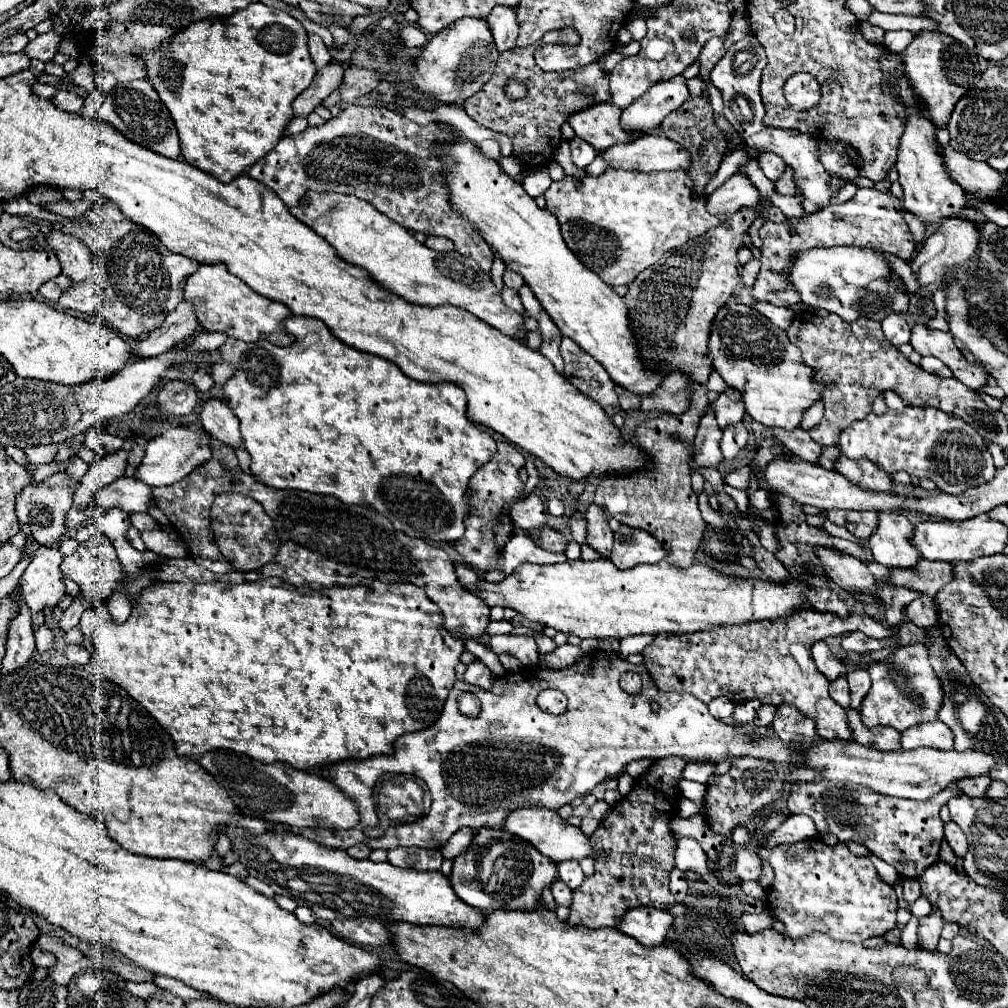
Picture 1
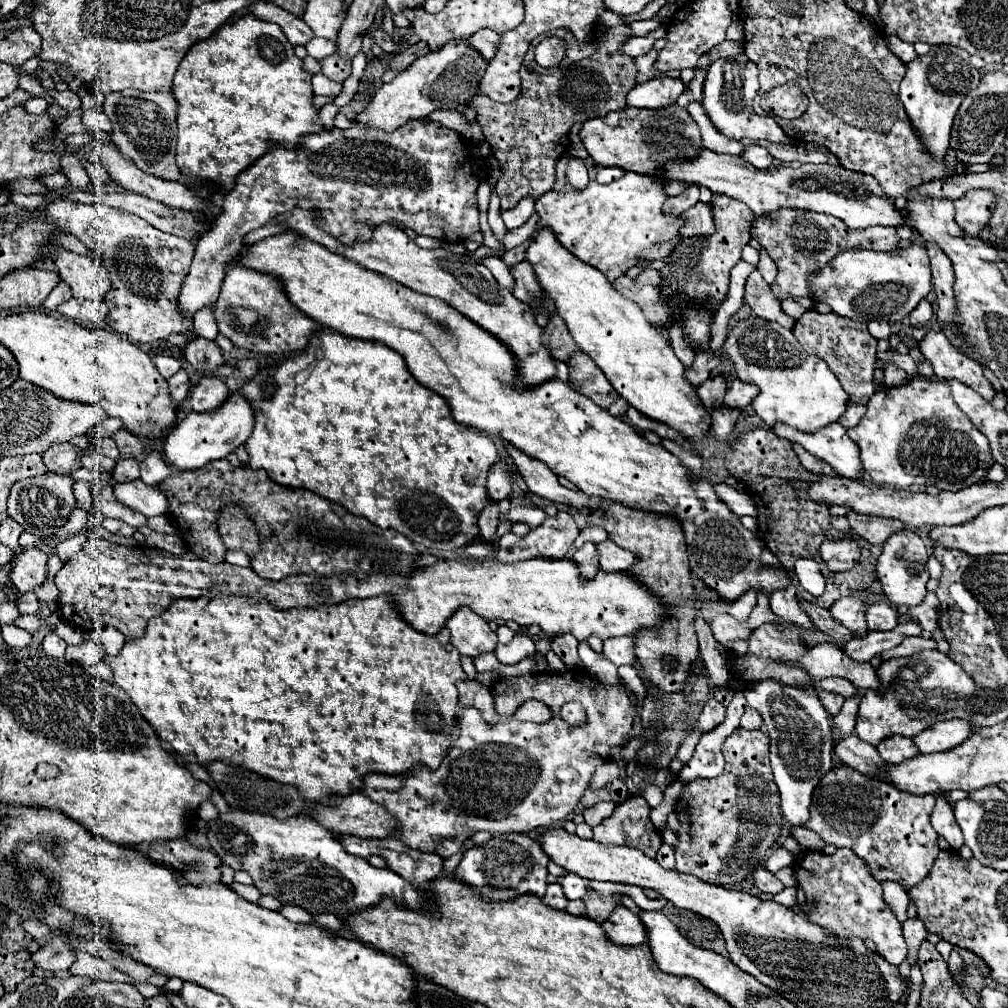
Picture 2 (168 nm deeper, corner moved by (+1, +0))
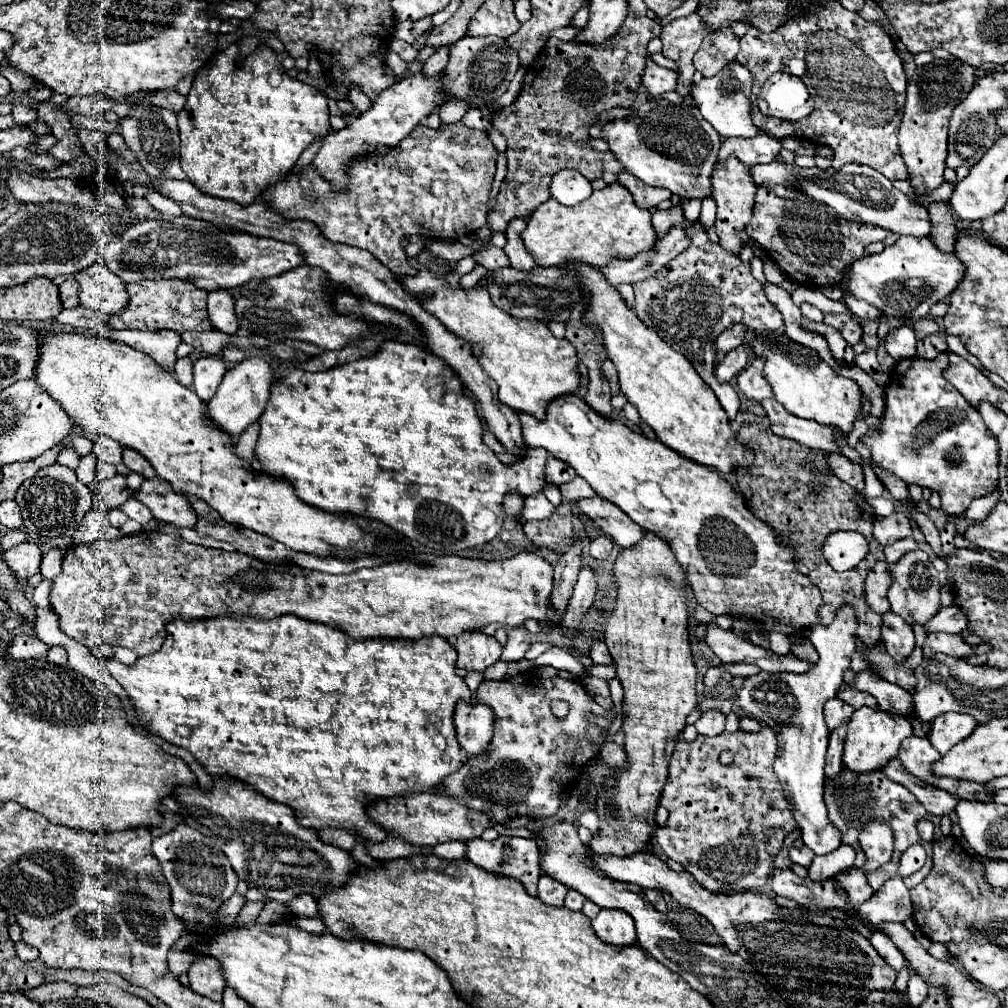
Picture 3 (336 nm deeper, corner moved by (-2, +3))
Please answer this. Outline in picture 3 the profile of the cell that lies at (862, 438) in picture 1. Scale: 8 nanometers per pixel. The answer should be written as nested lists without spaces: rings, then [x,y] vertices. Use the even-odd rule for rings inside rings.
[[[940,353],[936,359],[922,359],[920,355],[900,361],[894,367],[890,385],[886,389],[884,413],[880,417],[880,425],[876,429],[868,429],[868,433],[860,439],[872,451],[874,465],[884,471],[900,477],[904,483],[928,487],[938,491],[942,497],[942,509],[948,515],[962,515],[972,499],[988,495],[998,483],[998,445],[996,437],[988,431],[980,413],[960,395],[950,381],[944,379],[942,371],[948,365],[948,359]]]

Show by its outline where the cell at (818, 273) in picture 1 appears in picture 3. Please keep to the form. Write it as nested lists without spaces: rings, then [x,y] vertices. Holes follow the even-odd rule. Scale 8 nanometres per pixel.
[[[904,235],[882,253],[866,255],[850,263],[842,277],[842,289],[856,299],[864,299],[878,307],[884,315],[906,321],[928,315],[930,305],[946,299],[962,275],[964,267],[958,263],[956,255],[940,253],[928,237]]]

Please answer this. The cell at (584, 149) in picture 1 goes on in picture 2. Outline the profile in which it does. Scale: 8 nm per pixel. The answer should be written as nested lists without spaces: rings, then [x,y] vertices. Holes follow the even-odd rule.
[[[579,158],[569,160],[569,164],[565,168],[565,178],[573,190],[577,190],[577,192],[585,190],[585,186],[589,184],[589,176],[587,176],[587,168],[585,168],[583,160],[579,160]]]

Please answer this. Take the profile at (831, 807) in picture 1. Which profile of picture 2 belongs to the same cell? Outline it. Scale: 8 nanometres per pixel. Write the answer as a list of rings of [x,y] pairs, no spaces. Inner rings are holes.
[[[837,764],[817,784],[811,818],[805,826],[817,832],[825,844],[851,848],[869,864],[877,882],[893,880],[901,888],[911,890],[931,872],[939,854],[937,832],[929,824],[933,806],[935,796],[913,796],[845,764]]]

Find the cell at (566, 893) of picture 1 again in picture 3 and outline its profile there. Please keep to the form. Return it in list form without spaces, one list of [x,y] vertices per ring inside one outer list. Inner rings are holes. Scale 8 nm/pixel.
[[[542,875],[540,881],[538,881],[538,897],[540,897],[546,905],[562,907],[562,905],[564,905],[566,891],[568,891],[566,885],[562,885],[560,881],[556,881],[556,879],[548,877],[548,875]]]

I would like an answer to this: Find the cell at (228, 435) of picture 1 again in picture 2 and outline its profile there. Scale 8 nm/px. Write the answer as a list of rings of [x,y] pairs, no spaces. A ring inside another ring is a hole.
[[[203,376],[191,394],[191,408],[195,412],[207,412],[221,406],[229,396],[227,384],[217,376]]]

